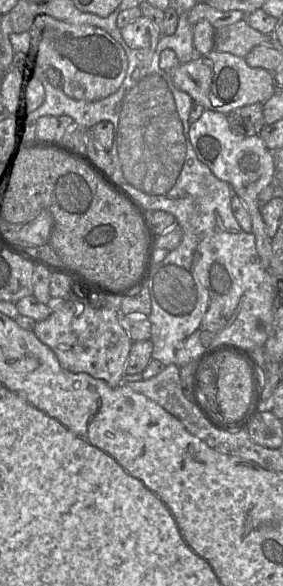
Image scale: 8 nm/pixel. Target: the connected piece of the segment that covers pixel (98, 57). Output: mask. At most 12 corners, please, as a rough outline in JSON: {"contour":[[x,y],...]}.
{"contour":[[31,20],[32,54],[64,93],[96,101],[128,70],[105,30]]}

